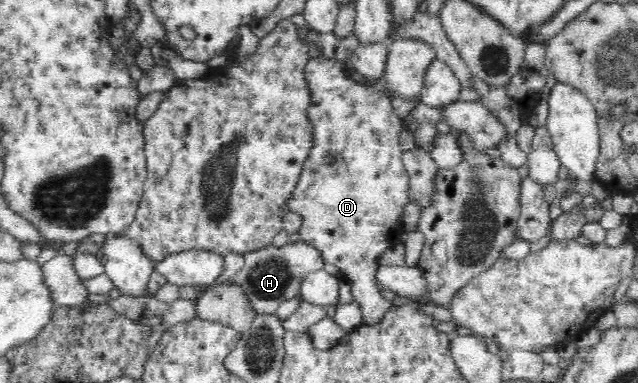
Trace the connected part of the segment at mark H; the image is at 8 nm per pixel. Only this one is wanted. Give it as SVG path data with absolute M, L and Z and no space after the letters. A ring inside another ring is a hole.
M300 239L283 247L275 247L270 243L258 249L248 250L242 257L243 266L227 281L242 284L252 308L261 314L274 314L283 301L299 297L299 289L307 273L328 268L320 251Z

